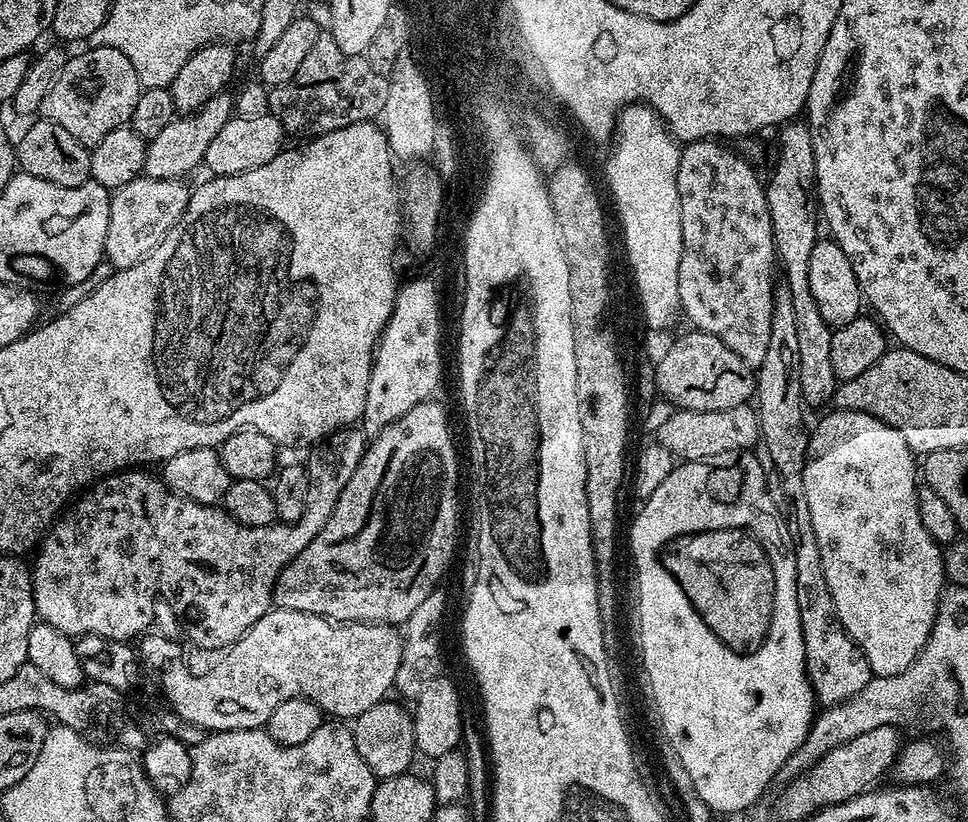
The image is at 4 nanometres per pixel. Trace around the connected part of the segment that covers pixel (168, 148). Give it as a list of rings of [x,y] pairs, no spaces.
[[[221,94],[210,98],[197,112],[177,115],[159,134],[154,134],[152,140],[147,141],[146,162],[143,175],[159,180],[179,180],[187,177],[187,172],[192,172],[203,165],[206,150],[210,141],[226,126],[226,122],[234,115],[234,100],[231,95]]]

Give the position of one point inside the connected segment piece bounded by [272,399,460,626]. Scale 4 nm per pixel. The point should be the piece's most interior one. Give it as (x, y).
(392, 534)

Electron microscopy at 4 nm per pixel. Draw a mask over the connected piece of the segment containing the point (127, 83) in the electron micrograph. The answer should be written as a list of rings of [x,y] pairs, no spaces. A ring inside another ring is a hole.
[[[113,48],[85,49],[77,56],[69,55],[62,74],[58,74],[58,82],[46,94],[42,112],[47,119],[58,122],[64,134],[74,134],[80,144],[91,146],[102,142],[110,130],[123,128],[131,121],[142,89],[126,54]]]

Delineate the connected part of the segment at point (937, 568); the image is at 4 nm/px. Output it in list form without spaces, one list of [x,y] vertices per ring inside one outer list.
[[[832,410],[829,416],[820,420],[820,425],[811,429],[808,438],[808,457],[804,467],[804,485],[806,486],[806,506],[810,510],[810,522],[814,526],[814,538],[818,538],[818,550],[822,550],[822,570],[826,574],[826,586],[830,586],[830,598],[834,598],[834,610],[850,638],[866,654],[866,662],[870,662],[873,677],[902,674],[902,670],[915,664],[921,650],[930,638],[930,630],[936,621],[936,611],[940,605],[940,593],[946,587],[944,575],[944,553],[930,534],[926,534],[926,526],[922,526],[922,518],[918,518],[918,460],[912,448],[894,430],[894,426],[886,426],[878,418],[865,412],[846,412]]]

